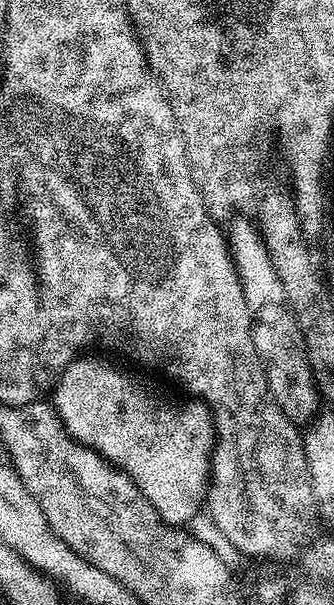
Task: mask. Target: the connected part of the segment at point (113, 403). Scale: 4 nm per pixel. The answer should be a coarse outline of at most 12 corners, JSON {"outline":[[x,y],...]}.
{"outline":[[74,358],[51,402],[77,442],[188,525],[213,414],[105,359]]}

